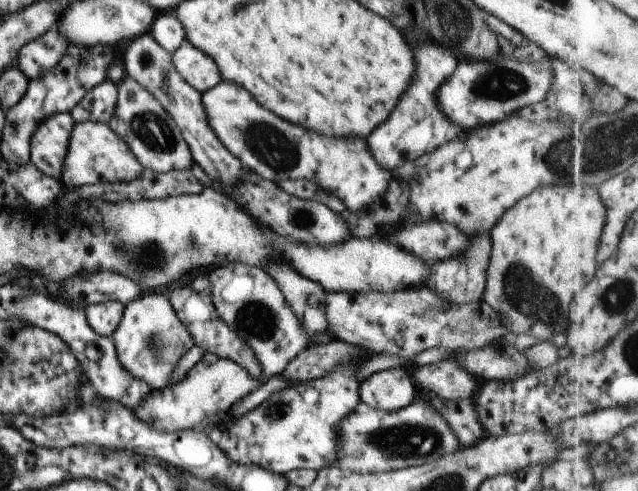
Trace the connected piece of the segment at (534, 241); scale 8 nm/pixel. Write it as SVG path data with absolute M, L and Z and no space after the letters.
M542 185L520 199L498 220L489 231L492 249L482 299L498 313L511 338L525 333L545 342L560 340L564 336L570 323L568 315L572 296L578 290L584 294L602 266L597 257L608 224L609 207L601 189L590 185Z

